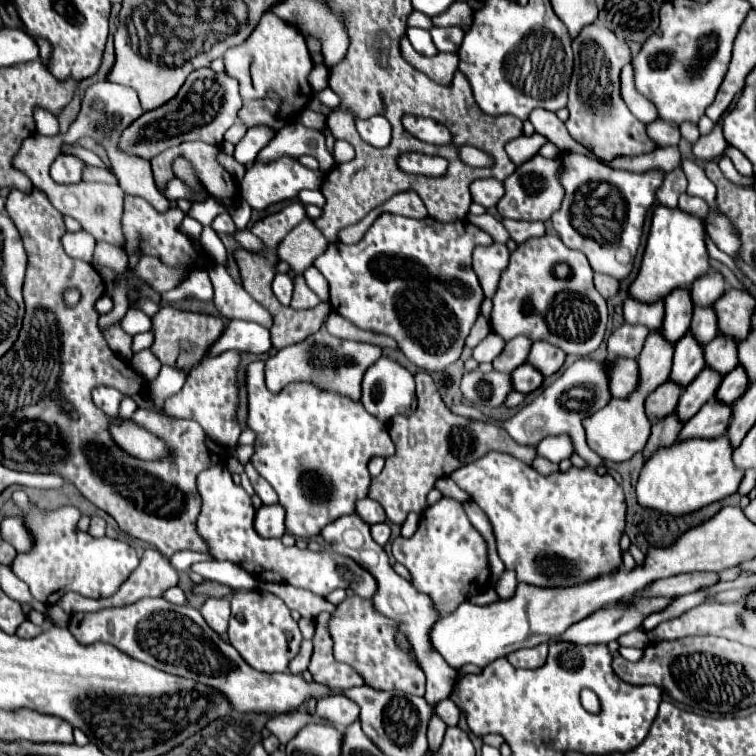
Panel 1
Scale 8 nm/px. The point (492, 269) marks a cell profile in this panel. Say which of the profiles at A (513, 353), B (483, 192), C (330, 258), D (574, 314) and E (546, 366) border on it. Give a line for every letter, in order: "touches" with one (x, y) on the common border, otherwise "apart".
A: apart
B: apart
C: touches (474, 269)
D: touches (500, 275)
E: apart

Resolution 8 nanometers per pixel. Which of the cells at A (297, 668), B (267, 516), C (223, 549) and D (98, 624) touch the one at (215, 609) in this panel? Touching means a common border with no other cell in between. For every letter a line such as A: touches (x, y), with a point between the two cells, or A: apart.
A: apart
B: apart
C: apart
D: touches (208, 624)

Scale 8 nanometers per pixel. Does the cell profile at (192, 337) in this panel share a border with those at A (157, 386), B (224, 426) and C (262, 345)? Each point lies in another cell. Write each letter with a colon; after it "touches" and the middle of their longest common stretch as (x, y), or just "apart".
A: touches (175, 366)
B: touches (197, 364)
C: touches (214, 341)

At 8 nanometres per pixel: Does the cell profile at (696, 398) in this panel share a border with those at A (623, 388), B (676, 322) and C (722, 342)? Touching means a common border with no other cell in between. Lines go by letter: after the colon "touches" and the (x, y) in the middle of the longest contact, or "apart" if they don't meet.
A: apart
B: apart
C: touches (715, 369)

